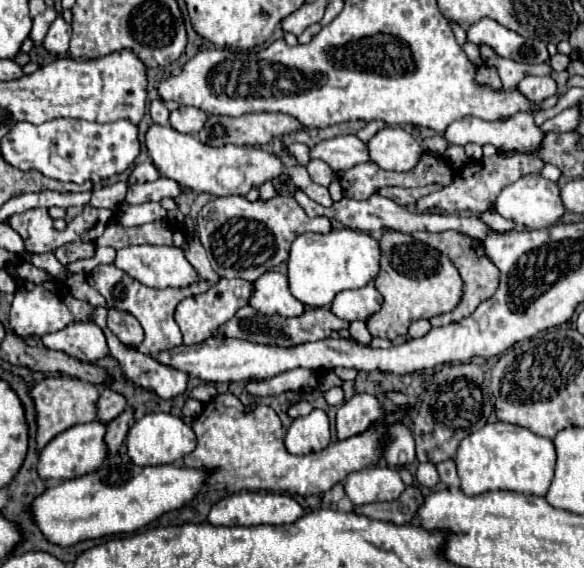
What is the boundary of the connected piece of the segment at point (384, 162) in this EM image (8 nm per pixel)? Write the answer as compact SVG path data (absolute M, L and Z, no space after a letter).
M385 127L377 131L369 139L367 149L371 161L387 171L409 171L423 155L415 137L401 127Z

